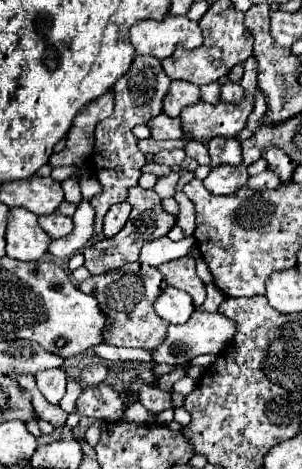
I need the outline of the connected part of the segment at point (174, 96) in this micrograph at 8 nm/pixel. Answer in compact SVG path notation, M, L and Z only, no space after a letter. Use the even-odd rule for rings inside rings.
M174 80L166 98L164 98L164 114L176 118L176 116L180 116L182 108L196 104L198 100L200 100L200 88L198 86L192 86L190 82Z

